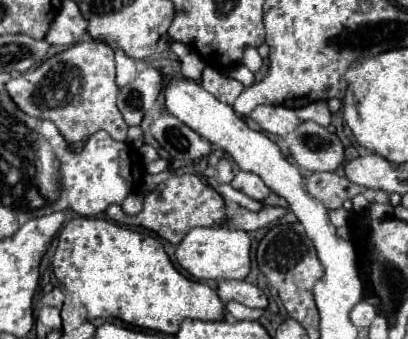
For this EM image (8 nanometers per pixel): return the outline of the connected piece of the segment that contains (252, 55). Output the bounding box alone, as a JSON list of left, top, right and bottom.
[242,46,262,72]

